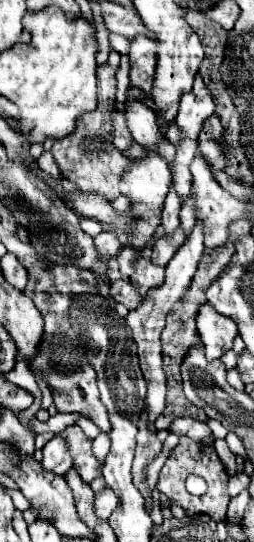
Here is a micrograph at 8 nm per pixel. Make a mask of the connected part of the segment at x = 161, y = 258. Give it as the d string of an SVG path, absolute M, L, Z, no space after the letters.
M178 228L172 238L160 238L160 240L156 240L154 248L152 248L150 260L154 260L154 264L166 268L166 262L170 262L172 254L176 254L176 248L180 244L184 244L184 240L186 240L186 234L182 232L182 228Z

